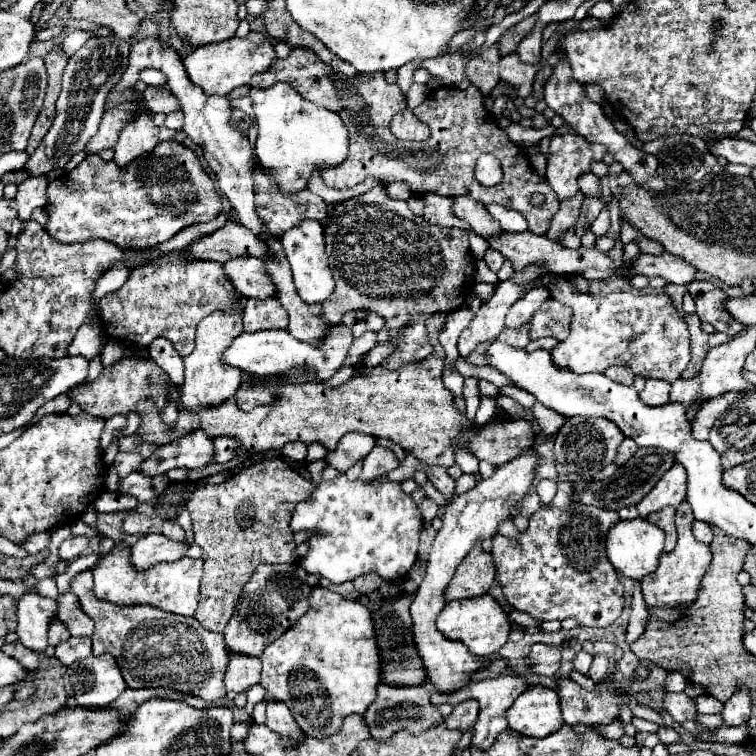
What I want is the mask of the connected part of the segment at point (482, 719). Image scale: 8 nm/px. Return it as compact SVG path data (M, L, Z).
M502 672L498 674L496 678L490 678L490 680L482 680L482 682L476 682L476 684L470 684L463 689L453 694L442 694L436 691L433 685L430 685L429 679L426 680L424 686L428 689L430 702L434 705L449 703L453 706L468 699L475 699L480 702L480 714L478 714L478 720L474 724L474 738L472 738L472 746L484 750L488 746L492 746L494 738L508 728L508 722L506 722L506 710L512 706L512 702L528 688L528 682L526 682L526 676L518 674L518 672Z

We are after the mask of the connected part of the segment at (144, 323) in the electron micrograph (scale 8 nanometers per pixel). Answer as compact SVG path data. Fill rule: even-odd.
M170 252L148 266L132 270L126 284L114 290L112 294L104 296L98 306L100 306L100 318L104 324L104 330L112 340L120 344L122 342L132 344L132 346L148 346L154 338L164 336L174 344L180 356L188 356L194 350L196 324L214 310L228 310L228 308L240 306L236 304L240 298L242 296L232 288L232 284L224 276L220 262L194 262L194 260L186 260L180 252L178 254Z

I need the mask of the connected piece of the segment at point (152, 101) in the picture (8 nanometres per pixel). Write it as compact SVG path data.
M146 86L144 100L146 100L148 110L152 110L154 114L156 112L168 114L168 112L178 110L178 100L172 98L172 94L166 88L160 88L160 86Z

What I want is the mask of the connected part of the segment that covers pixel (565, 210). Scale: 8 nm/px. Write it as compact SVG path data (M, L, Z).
M576 194L574 198L570 198L570 200L566 200L566 202L560 202L560 210L558 210L558 214L552 218L546 236L558 240L564 232L572 230L572 228L576 226L576 222L578 222L582 200L584 200L584 194Z

